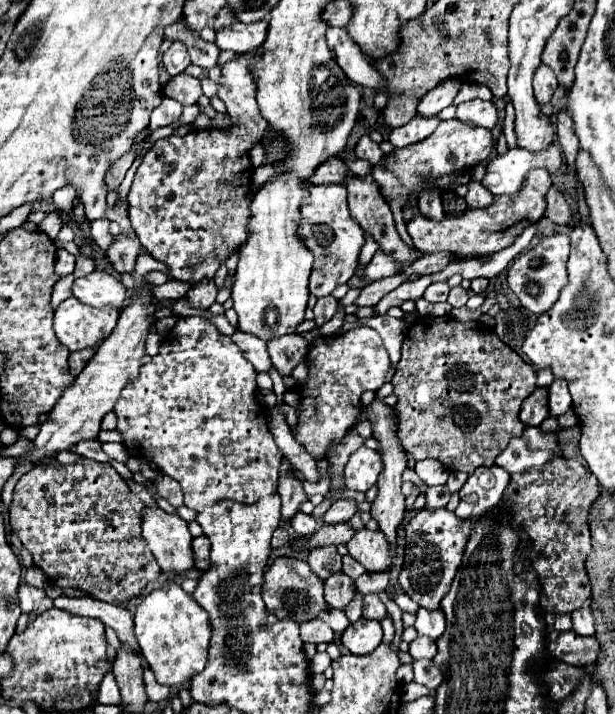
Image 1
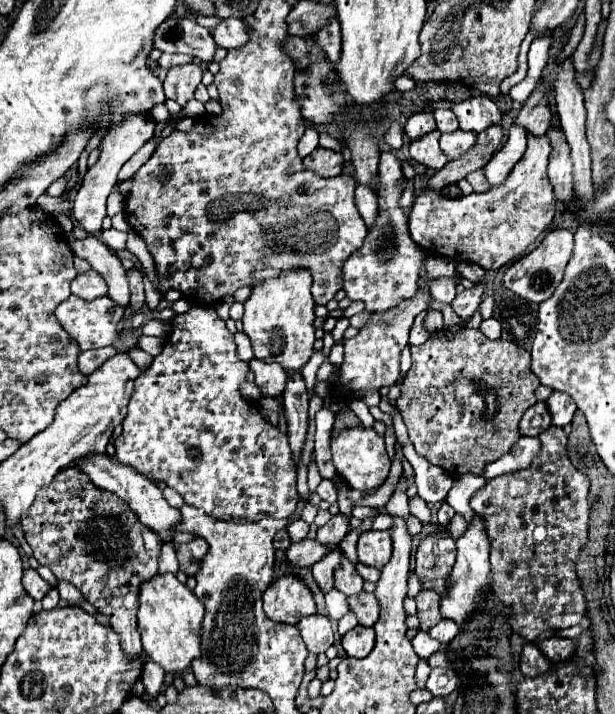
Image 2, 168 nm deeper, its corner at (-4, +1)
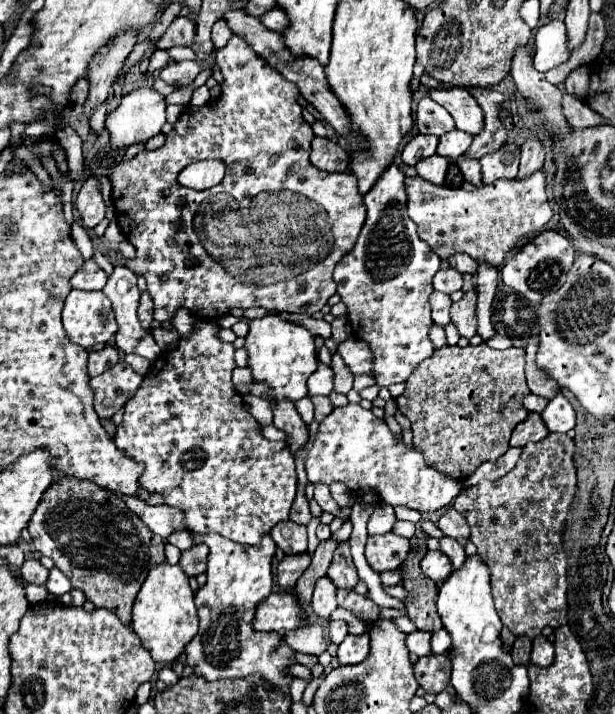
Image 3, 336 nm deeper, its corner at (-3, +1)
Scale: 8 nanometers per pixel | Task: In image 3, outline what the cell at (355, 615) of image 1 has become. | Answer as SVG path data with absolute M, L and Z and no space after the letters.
M337 620L337 622L331 622L329 624L329 640L335 642L335 644L341 644L343 638L349 634L349 628L343 620Z

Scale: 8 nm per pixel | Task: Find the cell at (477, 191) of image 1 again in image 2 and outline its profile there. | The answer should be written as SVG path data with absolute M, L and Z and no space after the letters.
M482 170L470 172L470 174L466 176L466 180L472 184L472 188L474 188L476 192L486 192L486 190L490 188L490 184L488 184L488 180L486 180L486 176L484 176Z

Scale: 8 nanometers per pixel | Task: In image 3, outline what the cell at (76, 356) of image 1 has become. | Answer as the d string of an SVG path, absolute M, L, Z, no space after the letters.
M105 346L101 350L91 350L89 352L89 376L99 376L103 374L105 370L109 370L111 366L115 366L119 362L119 354L117 354L117 348L115 346Z

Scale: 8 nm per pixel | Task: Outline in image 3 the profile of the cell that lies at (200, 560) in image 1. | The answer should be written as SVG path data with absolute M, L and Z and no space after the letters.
M193 544L189 550L181 552L179 566L187 576L197 576L205 572L205 558L207 558L207 546L205 544Z

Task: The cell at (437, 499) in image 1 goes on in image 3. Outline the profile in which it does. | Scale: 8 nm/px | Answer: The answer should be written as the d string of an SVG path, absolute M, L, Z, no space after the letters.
M449 508L443 516L441 516L441 520L439 520L439 530L445 534L445 536L451 536L451 538L459 538L459 536L463 536L463 538L467 538L469 536L469 524L467 524L467 520L461 516L461 514L457 514L455 512L455 508Z

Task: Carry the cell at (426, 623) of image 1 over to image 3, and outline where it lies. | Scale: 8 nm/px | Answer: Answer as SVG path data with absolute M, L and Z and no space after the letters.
M443 628L439 632L433 632L433 638L431 638L431 648L433 648L433 654L443 654L451 648L451 636L449 632L445 632Z

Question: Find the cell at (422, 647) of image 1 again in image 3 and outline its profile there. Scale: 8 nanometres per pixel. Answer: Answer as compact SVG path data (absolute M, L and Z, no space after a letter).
M417 630L413 634L409 634L407 638L407 648L409 652L417 654L417 656L429 656L431 654L431 632L425 632L425 630Z

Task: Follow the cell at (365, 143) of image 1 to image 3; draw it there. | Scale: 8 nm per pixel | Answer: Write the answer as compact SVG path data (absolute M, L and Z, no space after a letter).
M397 164L385 168L385 172L363 198L367 206L367 220L355 248L335 266L333 280L337 284L337 294L341 296L341 302L347 306L347 318L353 326L353 334L371 344L375 356L373 372L377 386L389 386L395 382L405 382L415 366L431 356L435 350L429 340L429 326L433 322L429 294L433 292L431 280L439 270L441 258L435 256L435 252L425 242L421 242L413 220L407 216L405 174Z

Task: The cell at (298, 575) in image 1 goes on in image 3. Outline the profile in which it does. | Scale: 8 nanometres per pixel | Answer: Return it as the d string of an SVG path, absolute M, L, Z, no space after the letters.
M279 592L279 594L271 594L267 596L255 614L255 622L253 628L255 630L263 630L263 632L279 632L279 634L287 634L289 630L301 626L307 622L305 612L301 612L301 606L297 604L297 598L289 592Z

